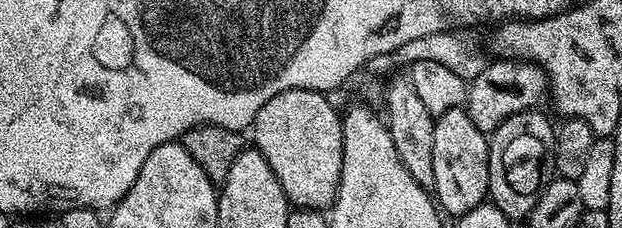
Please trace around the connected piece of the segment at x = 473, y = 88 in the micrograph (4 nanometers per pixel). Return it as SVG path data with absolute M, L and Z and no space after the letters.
M493 60L479 76L468 83L469 94L464 109L471 116L471 124L486 136L493 133L511 116L536 107L537 101L547 94L547 79L543 68L534 62L520 60Z

